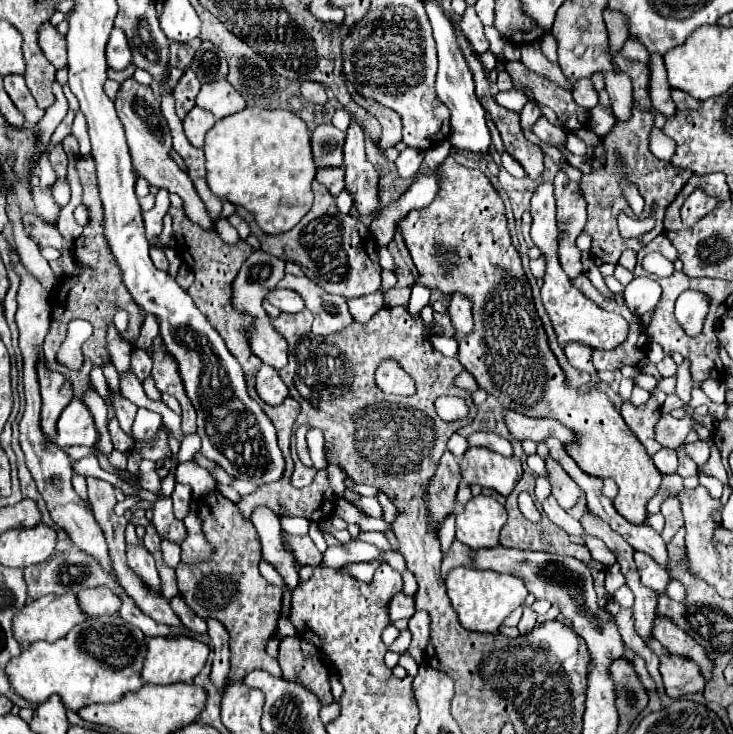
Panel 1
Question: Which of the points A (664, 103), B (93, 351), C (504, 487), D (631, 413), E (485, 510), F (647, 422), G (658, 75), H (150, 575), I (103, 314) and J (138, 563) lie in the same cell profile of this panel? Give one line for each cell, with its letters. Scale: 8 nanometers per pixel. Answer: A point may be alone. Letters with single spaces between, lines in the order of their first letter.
A G
B I
C
D F
E
H J

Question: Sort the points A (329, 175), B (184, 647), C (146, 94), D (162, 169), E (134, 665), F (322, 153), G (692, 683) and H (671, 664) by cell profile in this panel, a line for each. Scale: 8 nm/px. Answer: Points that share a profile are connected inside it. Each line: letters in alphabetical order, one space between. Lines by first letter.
A
B
C D
E
F
G H

